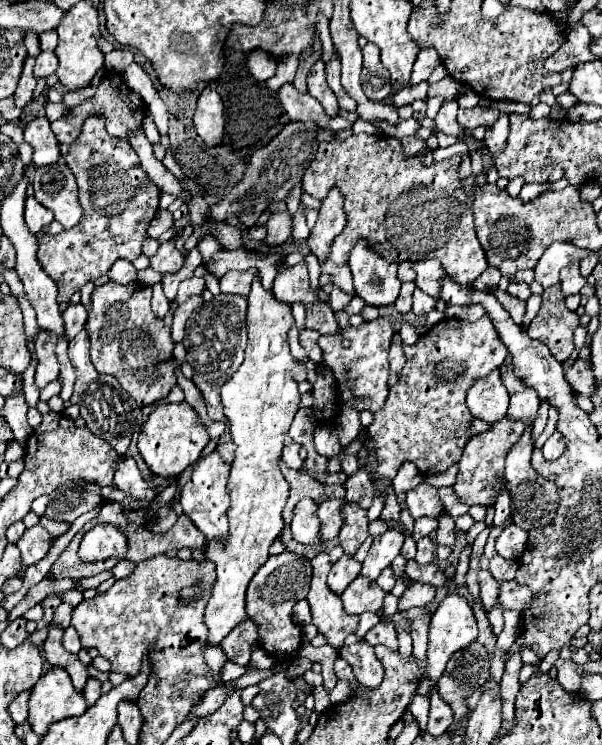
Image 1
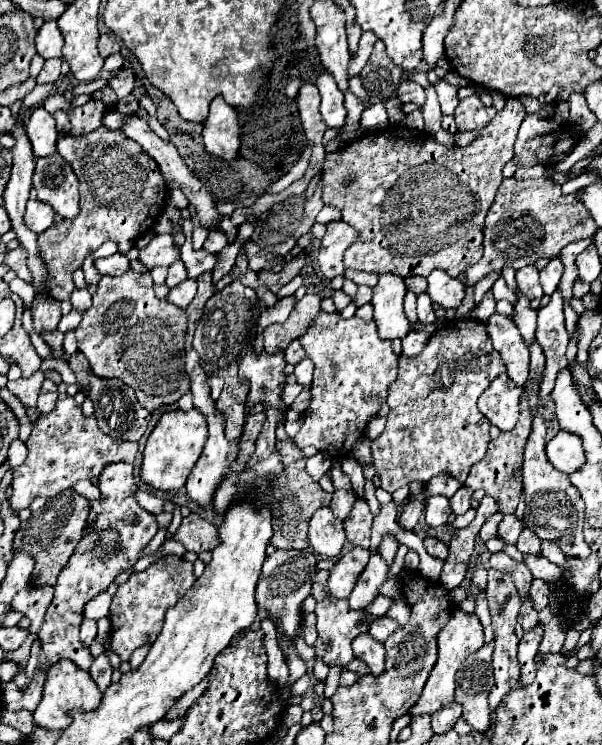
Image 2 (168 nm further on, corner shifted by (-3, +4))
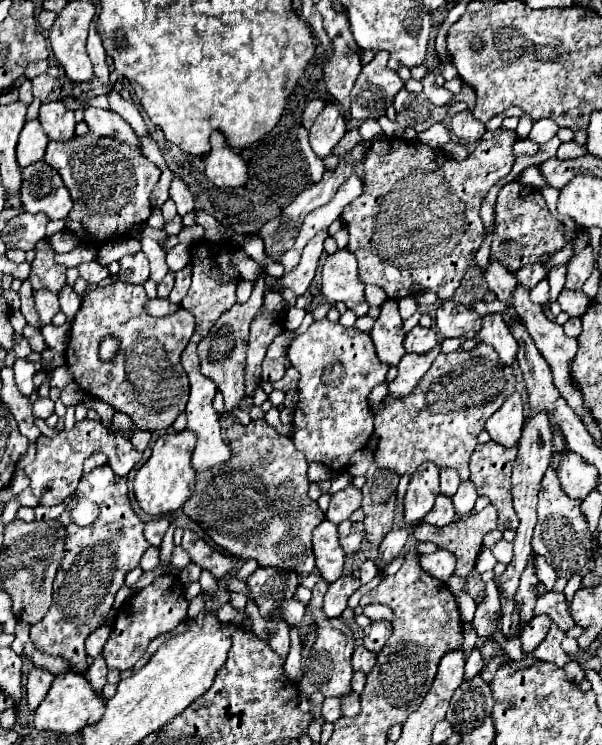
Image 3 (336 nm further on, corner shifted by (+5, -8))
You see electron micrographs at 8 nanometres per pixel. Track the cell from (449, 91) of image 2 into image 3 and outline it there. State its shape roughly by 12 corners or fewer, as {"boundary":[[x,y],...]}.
{"boundary":[[434,72],[422,78],[424,94],[432,104],[444,106],[452,98],[450,90],[436,86]]}

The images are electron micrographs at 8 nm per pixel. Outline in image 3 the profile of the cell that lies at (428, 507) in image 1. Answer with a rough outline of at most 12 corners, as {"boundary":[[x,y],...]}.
{"boundary":[[454,468],[440,470],[440,492],[452,496],[460,486]]}

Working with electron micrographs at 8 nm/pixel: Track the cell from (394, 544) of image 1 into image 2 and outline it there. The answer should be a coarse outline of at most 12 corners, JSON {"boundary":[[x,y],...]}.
{"boundary":[[420,494],[404,506],[398,518],[402,530],[412,530],[418,522],[424,500]]}

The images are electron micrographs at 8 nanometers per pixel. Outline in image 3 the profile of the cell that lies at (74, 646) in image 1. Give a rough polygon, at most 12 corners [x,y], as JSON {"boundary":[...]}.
{"boundary":[[100,626],[86,640],[86,652],[100,656],[110,636],[110,626]]}

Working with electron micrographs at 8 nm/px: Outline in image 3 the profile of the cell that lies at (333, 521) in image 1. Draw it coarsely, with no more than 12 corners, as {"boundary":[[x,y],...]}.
{"boundary":[[354,484],[332,494],[326,518],[348,520],[360,508],[362,492]]}

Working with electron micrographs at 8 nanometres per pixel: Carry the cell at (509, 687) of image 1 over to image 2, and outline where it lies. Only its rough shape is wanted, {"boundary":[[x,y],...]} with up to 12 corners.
{"boundary":[[542,628],[524,634],[518,644],[520,686],[536,672],[536,650]]}

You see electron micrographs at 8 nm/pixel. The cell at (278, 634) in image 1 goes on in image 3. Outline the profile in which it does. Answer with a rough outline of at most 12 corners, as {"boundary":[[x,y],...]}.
{"boundary":[[258,568],[246,580],[248,590],[270,618],[280,600],[298,588],[294,572]]}

